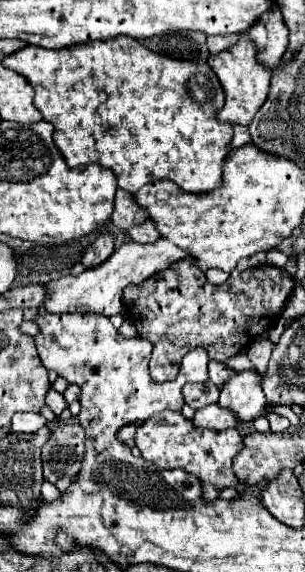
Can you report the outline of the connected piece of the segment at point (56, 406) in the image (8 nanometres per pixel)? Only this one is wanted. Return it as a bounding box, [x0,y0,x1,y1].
[45,389,65,417]

